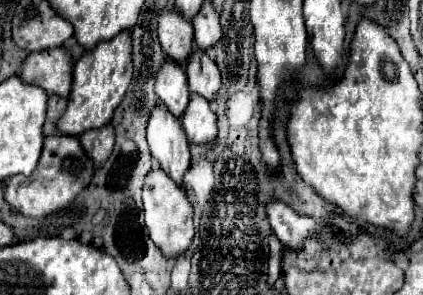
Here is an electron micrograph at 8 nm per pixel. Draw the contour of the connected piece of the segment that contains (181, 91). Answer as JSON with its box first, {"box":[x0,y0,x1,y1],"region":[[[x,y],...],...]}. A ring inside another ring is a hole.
{"box":[156,58,190,116],"region":[[[164,58],[160,70],[156,72],[156,94],[174,116],[182,116],[190,98],[184,66],[172,58]]]}

